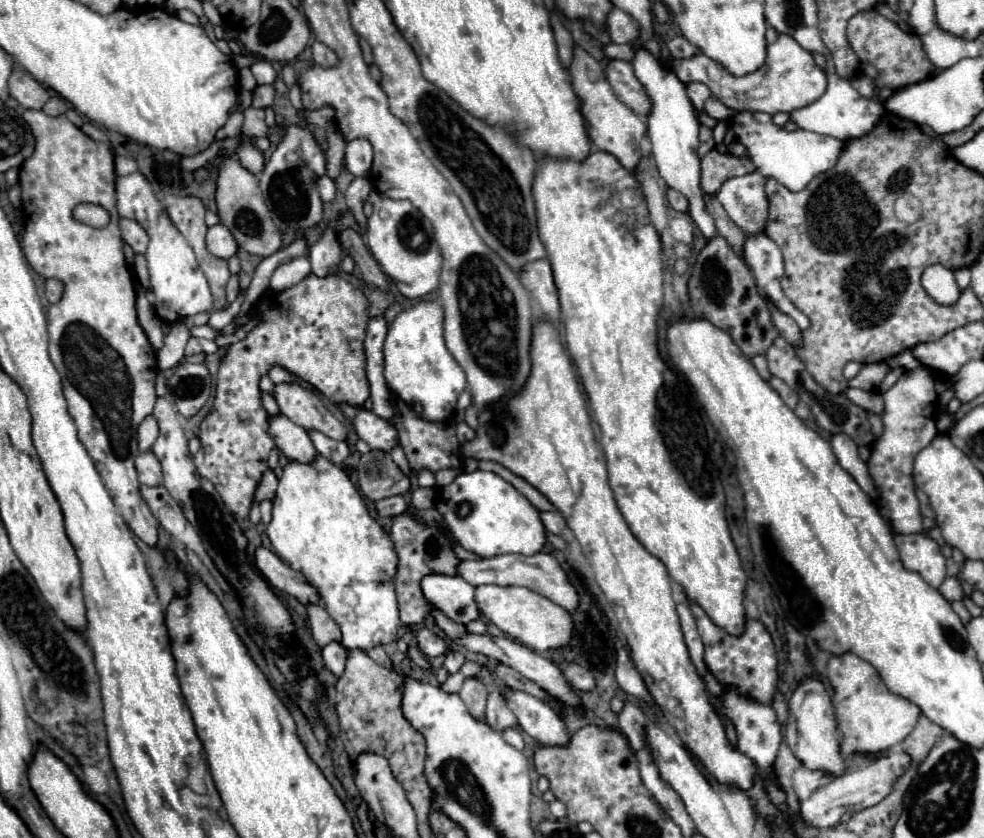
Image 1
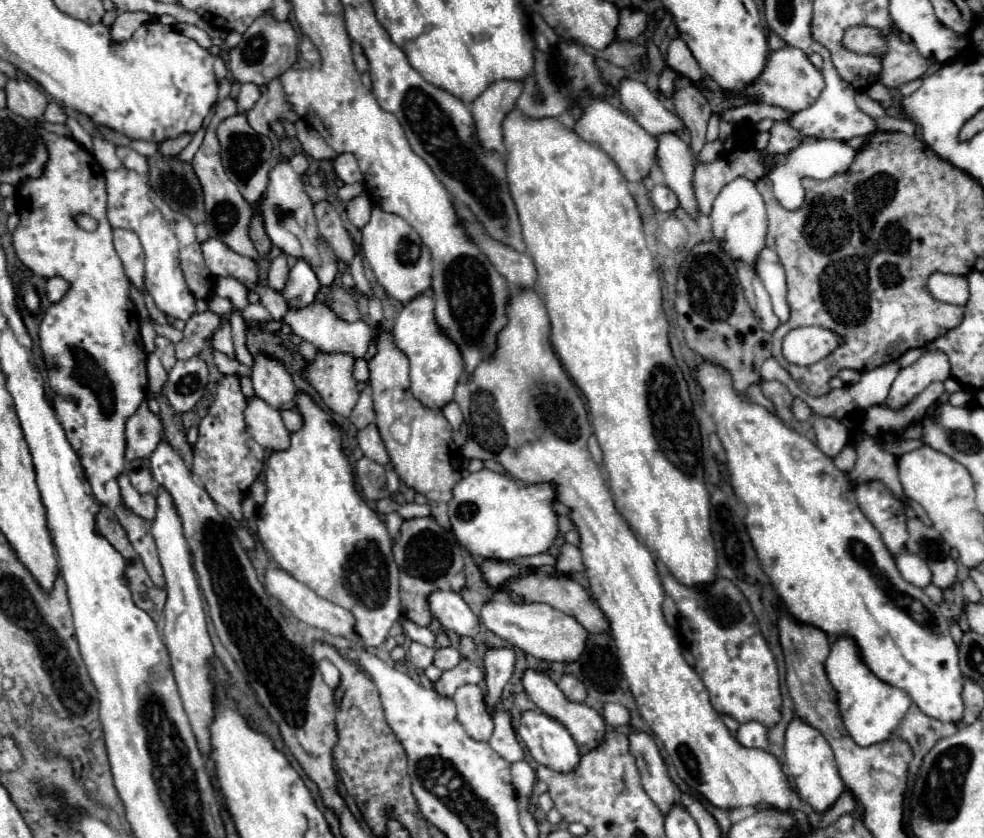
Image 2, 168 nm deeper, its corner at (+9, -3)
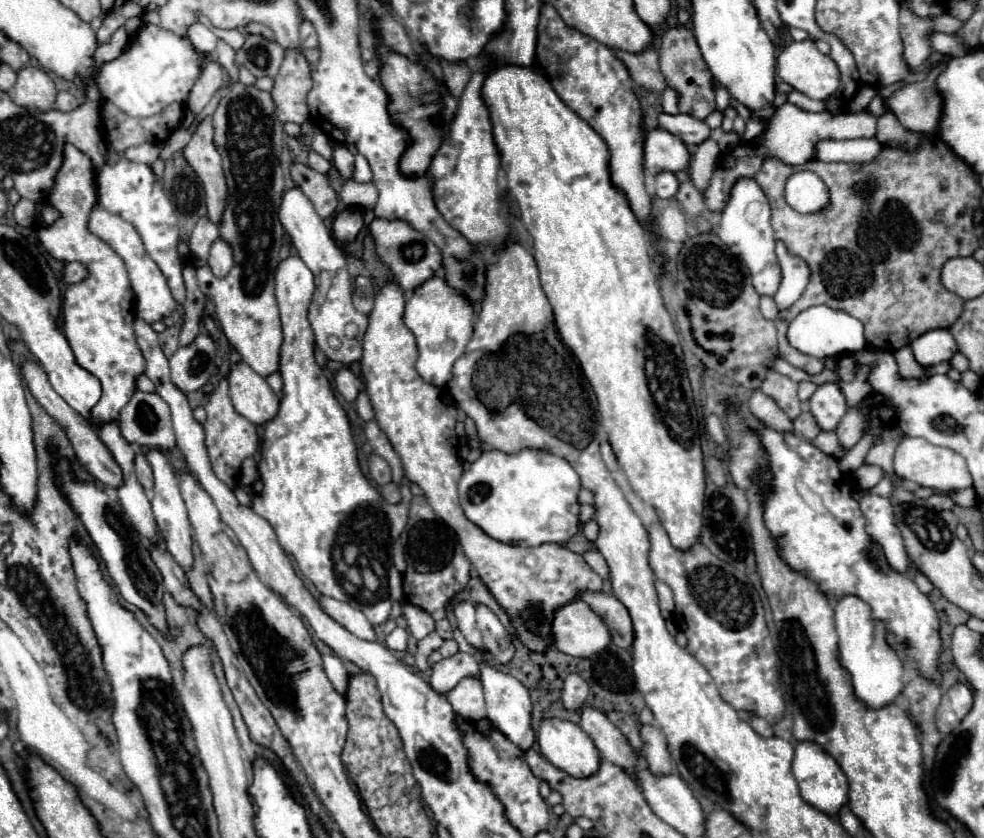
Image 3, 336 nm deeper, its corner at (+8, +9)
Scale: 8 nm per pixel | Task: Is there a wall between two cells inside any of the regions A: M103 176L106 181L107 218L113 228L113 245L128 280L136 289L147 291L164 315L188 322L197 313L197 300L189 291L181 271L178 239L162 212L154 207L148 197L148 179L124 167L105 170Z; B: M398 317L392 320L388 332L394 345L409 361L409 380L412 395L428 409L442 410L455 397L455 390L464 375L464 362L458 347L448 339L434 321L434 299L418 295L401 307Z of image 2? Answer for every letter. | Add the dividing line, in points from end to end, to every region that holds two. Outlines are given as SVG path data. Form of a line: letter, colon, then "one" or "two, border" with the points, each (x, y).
A: two, border (113, 228), (129, 228), (139, 239), (144, 256), (144, 290)
B: one

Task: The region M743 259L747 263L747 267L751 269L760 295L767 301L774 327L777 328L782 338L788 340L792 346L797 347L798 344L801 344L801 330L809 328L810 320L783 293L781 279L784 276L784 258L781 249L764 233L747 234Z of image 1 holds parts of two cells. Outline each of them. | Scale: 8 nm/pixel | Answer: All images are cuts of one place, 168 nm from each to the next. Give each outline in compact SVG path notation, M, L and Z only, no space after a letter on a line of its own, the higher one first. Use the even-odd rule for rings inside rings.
M764 233L747 234L743 259L751 269L763 299L771 301L781 312L791 316L800 330L809 328L808 316L783 293L781 279L784 276L784 258L779 246Z
M767 301L767 307L769 307L771 320L773 321L774 327L777 328L779 335L785 338L785 340L788 340L794 347L801 344L801 330L798 328L795 320L791 316L781 312L771 301Z

